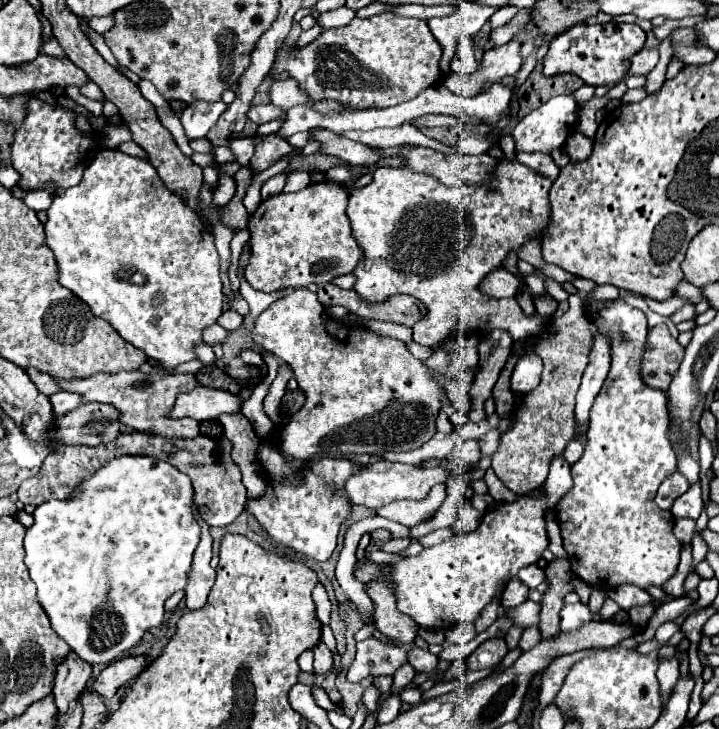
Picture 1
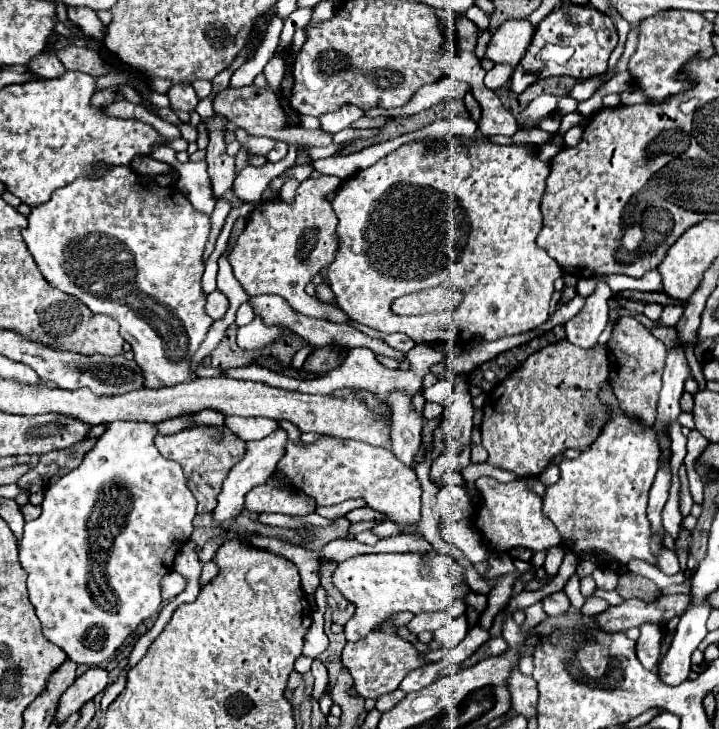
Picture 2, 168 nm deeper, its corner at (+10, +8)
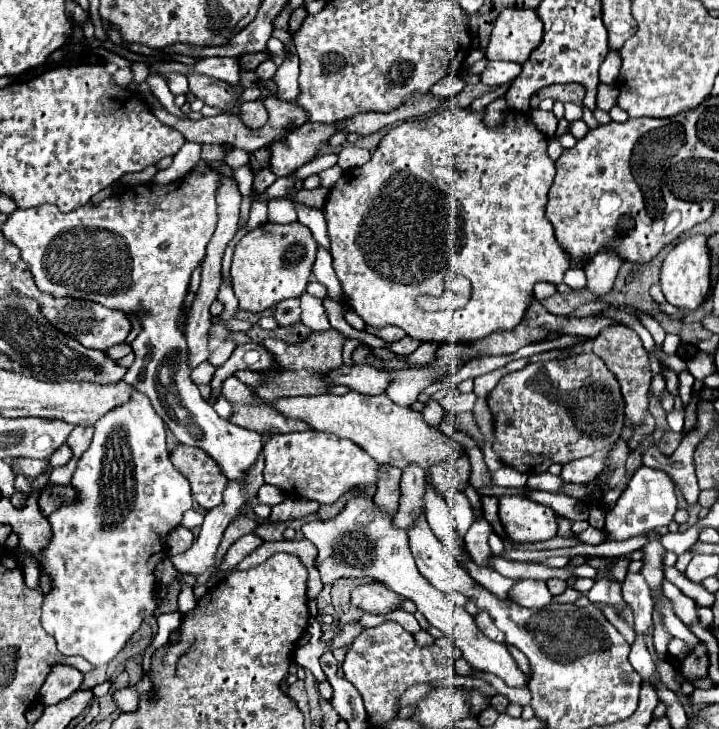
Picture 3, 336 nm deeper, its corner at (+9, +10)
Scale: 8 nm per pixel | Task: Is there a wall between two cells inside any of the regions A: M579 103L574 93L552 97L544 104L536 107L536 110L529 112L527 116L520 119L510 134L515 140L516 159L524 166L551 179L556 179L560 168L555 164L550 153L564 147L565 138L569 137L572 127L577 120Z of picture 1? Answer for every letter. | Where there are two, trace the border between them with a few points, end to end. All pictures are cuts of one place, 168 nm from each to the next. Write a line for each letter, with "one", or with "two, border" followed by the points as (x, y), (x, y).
A: two, border (516, 150), (546, 151), (549, 153)

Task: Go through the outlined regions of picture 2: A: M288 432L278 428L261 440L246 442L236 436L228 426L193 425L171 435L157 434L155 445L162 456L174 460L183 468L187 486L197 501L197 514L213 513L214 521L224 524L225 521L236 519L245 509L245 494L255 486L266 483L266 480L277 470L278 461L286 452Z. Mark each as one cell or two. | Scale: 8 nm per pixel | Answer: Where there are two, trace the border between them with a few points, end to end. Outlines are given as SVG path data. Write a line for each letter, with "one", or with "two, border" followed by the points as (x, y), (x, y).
A: two, border (247, 442), (242, 457), (229, 470), (221, 483), (221, 489), (216, 498), (213, 512)

